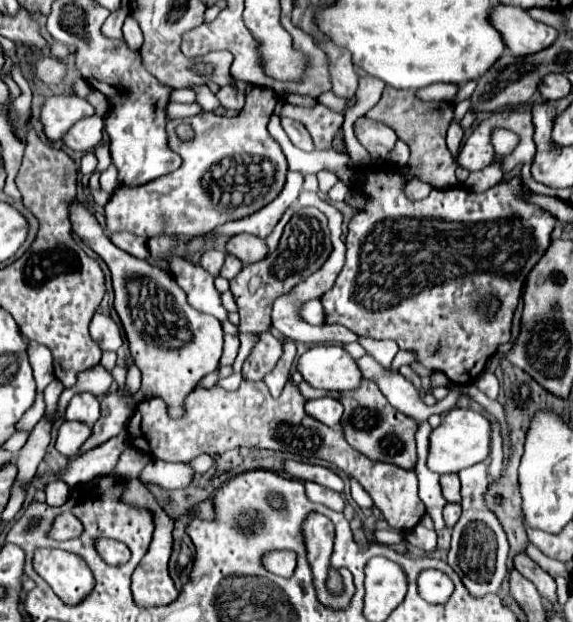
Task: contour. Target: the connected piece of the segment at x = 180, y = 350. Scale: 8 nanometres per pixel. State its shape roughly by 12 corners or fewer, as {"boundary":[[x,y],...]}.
{"boundary":[[70,204],[72,232],[112,272],[142,370],[134,404],[180,414],[218,368],[220,322],[168,272],[116,248]]}

